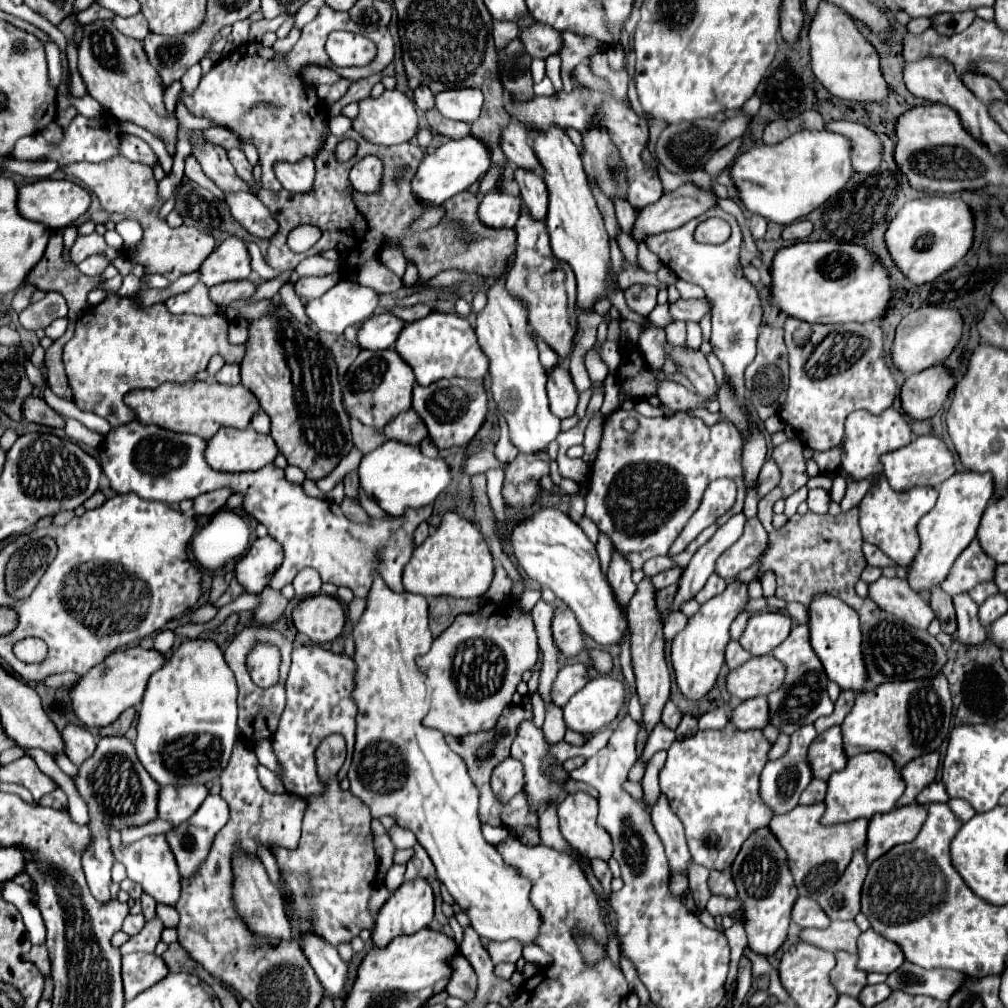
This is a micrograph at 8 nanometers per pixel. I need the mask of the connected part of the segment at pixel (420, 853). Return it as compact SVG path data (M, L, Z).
M417 843L415 847L415 855L413 859L407 863L407 873L405 873L405 881L411 881L411 879L417 879L417 877L423 877L423 879L431 879L431 873L435 877L435 871L431 867L431 861L429 861L429 855L427 851Z

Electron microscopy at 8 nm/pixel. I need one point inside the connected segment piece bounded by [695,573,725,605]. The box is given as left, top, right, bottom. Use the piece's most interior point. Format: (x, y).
(714, 585)

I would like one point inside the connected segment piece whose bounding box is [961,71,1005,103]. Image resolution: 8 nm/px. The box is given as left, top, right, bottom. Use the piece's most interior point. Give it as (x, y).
(986, 88)

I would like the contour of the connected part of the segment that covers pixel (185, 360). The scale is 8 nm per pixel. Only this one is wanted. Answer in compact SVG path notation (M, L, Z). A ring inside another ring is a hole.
M107 289L107 297L97 305L83 313L83 317L75 325L75 335L63 347L63 363L65 373L69 377L69 387L73 393L73 403L81 411L95 413L111 423L111 427L121 427L135 419L131 407L125 405L123 395L133 389L153 389L163 381L185 383L191 381L195 373L205 371L213 355L221 355L225 363L241 363L247 347L233 345L227 339L229 321L217 313L201 317L201 315L173 315L169 313L165 303L155 303L143 307L135 297L119 297L111 289Z

